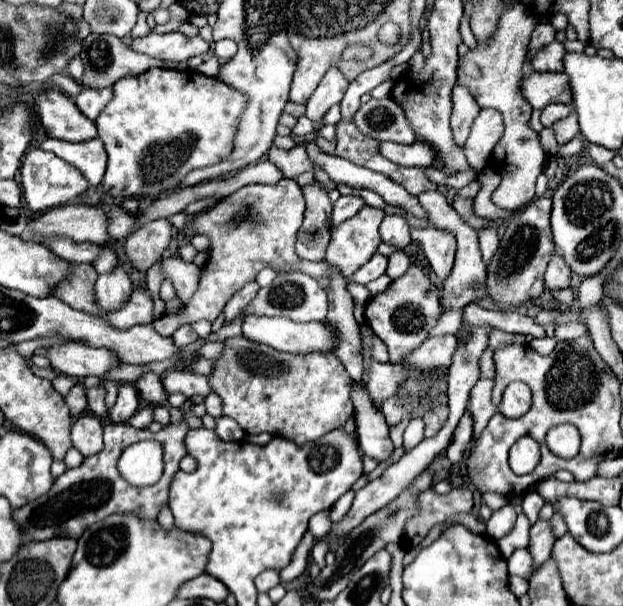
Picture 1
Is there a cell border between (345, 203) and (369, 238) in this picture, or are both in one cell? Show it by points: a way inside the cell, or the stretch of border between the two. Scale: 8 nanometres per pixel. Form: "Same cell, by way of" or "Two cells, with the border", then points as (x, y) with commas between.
Two cells, with the border (331, 224), (337, 225), (345, 222), (345, 220), (350, 220), (366, 205)

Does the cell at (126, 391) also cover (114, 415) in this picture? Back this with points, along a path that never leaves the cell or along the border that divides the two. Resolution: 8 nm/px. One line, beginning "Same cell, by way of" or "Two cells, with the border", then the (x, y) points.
Same cell, by way of (128, 407)

